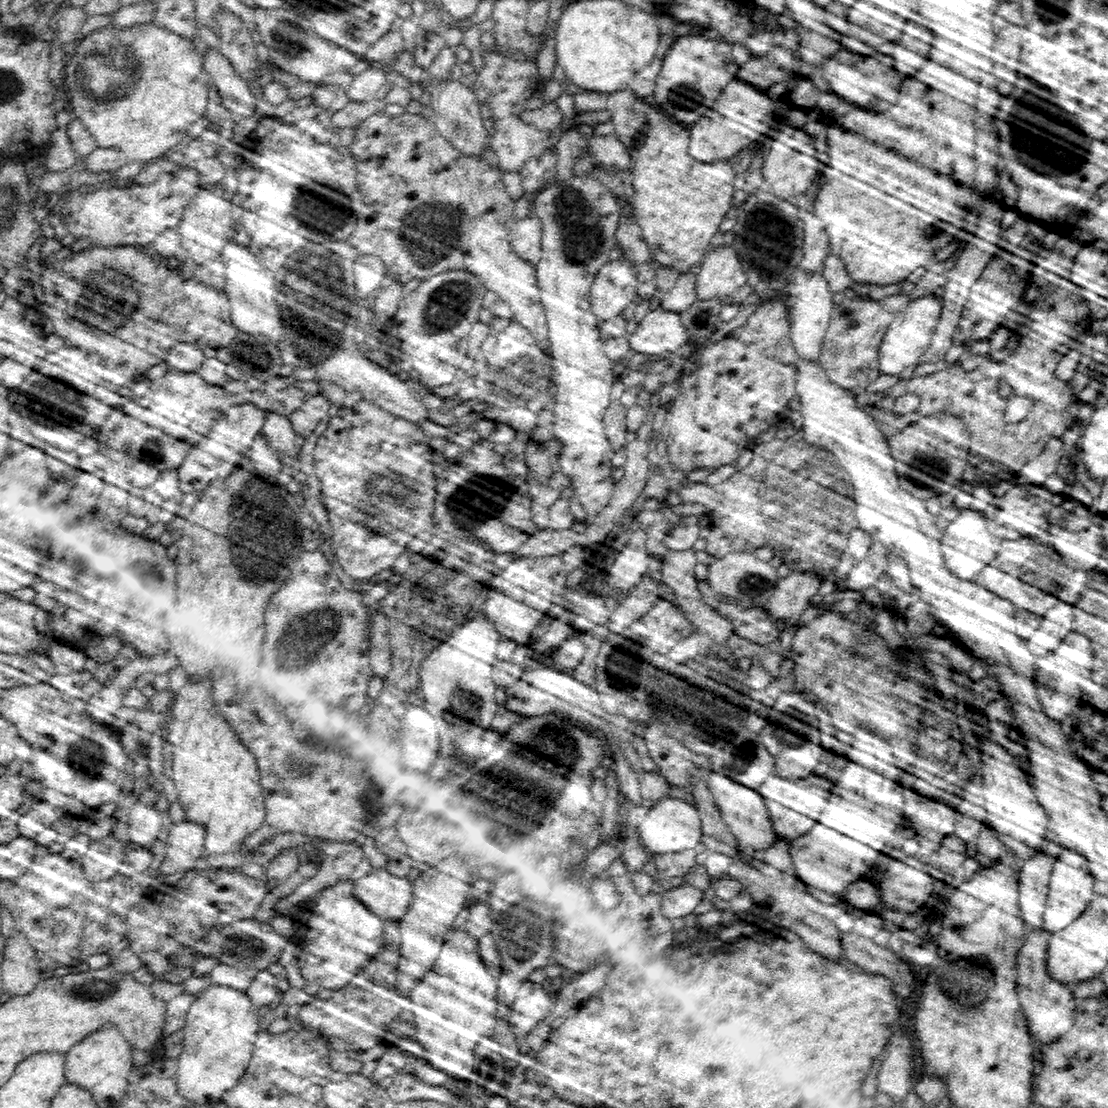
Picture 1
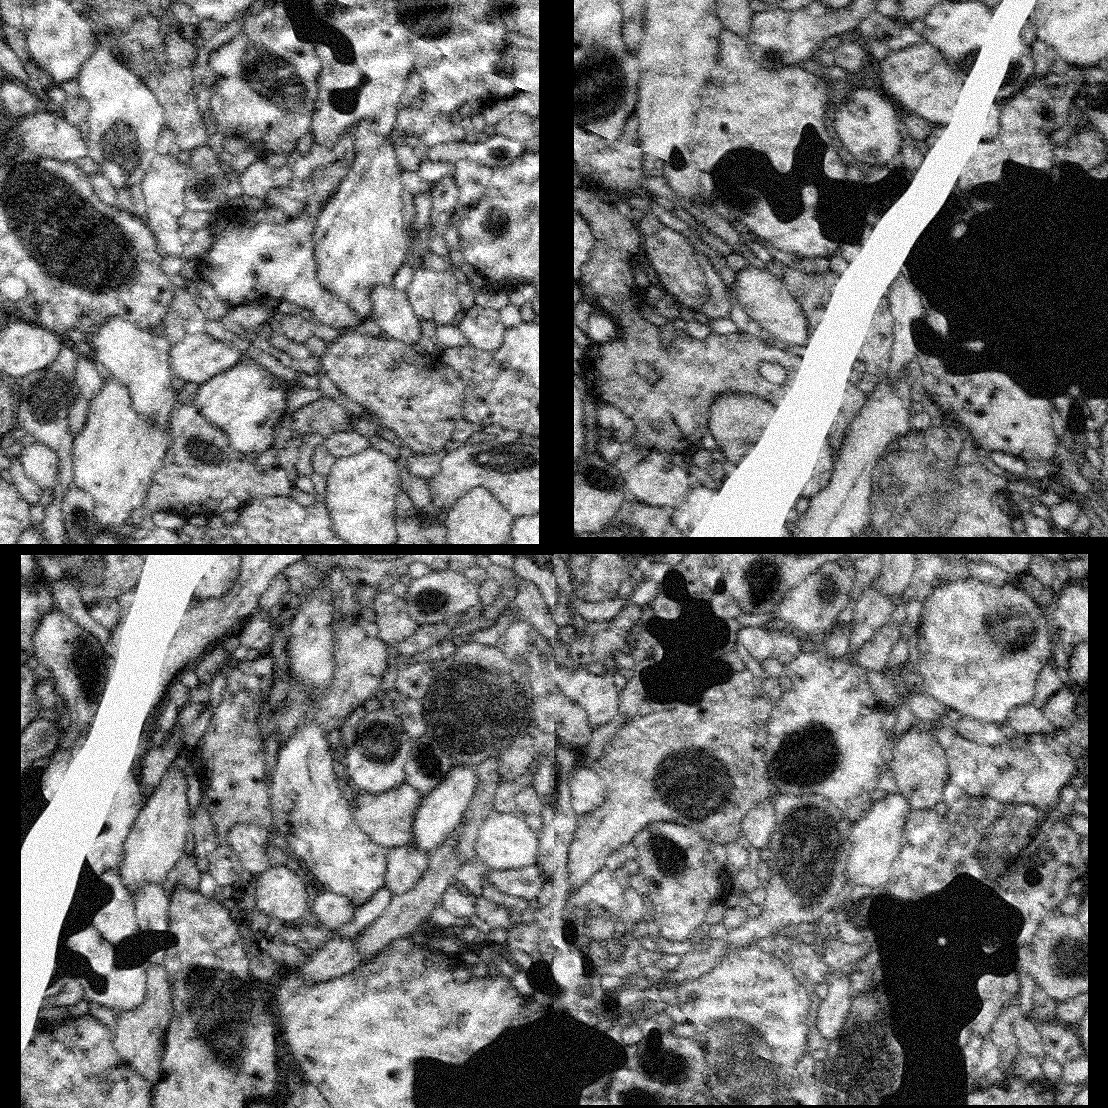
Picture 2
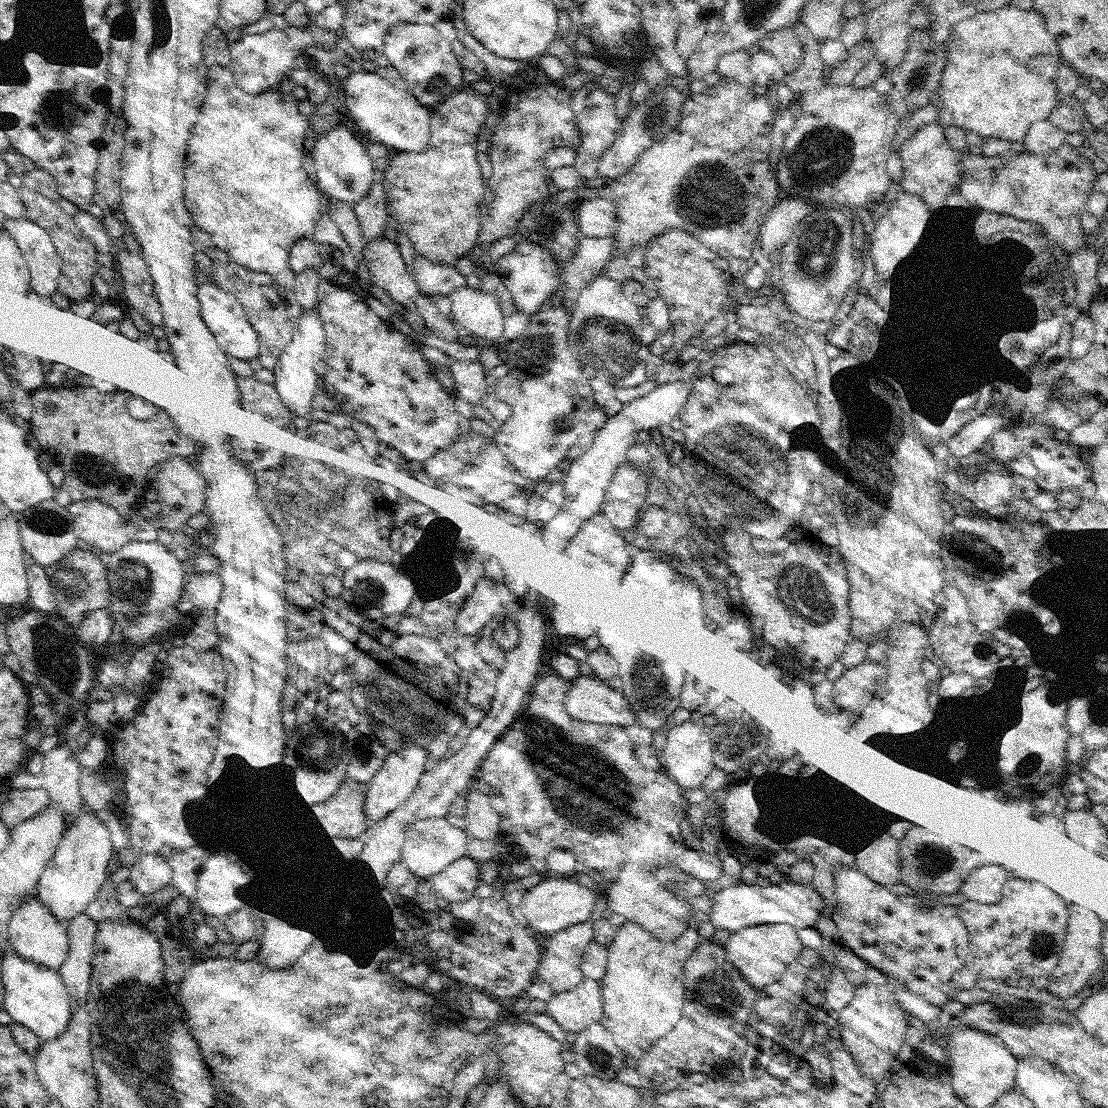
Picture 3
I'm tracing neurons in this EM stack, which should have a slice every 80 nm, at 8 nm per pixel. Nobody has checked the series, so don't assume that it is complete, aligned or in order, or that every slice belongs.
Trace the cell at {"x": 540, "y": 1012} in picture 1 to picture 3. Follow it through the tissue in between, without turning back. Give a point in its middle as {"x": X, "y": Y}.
{"x": 575, "y": 1010}

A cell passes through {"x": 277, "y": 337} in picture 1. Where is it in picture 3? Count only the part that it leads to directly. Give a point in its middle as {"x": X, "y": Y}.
{"x": 898, "y": 235}

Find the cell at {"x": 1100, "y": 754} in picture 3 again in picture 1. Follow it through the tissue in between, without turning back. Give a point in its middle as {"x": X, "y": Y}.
{"x": 5, "y": 794}

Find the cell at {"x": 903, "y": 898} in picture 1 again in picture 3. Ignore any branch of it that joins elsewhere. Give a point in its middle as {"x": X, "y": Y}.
{"x": 223, "y": 888}

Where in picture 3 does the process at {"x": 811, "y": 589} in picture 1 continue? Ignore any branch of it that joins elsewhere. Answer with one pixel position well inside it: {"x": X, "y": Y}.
{"x": 341, "y": 629}

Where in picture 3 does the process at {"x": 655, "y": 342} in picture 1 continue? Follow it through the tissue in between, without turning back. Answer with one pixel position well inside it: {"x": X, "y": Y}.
{"x": 479, "y": 312}

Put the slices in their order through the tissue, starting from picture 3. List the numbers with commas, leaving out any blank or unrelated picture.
3, 2, 1

